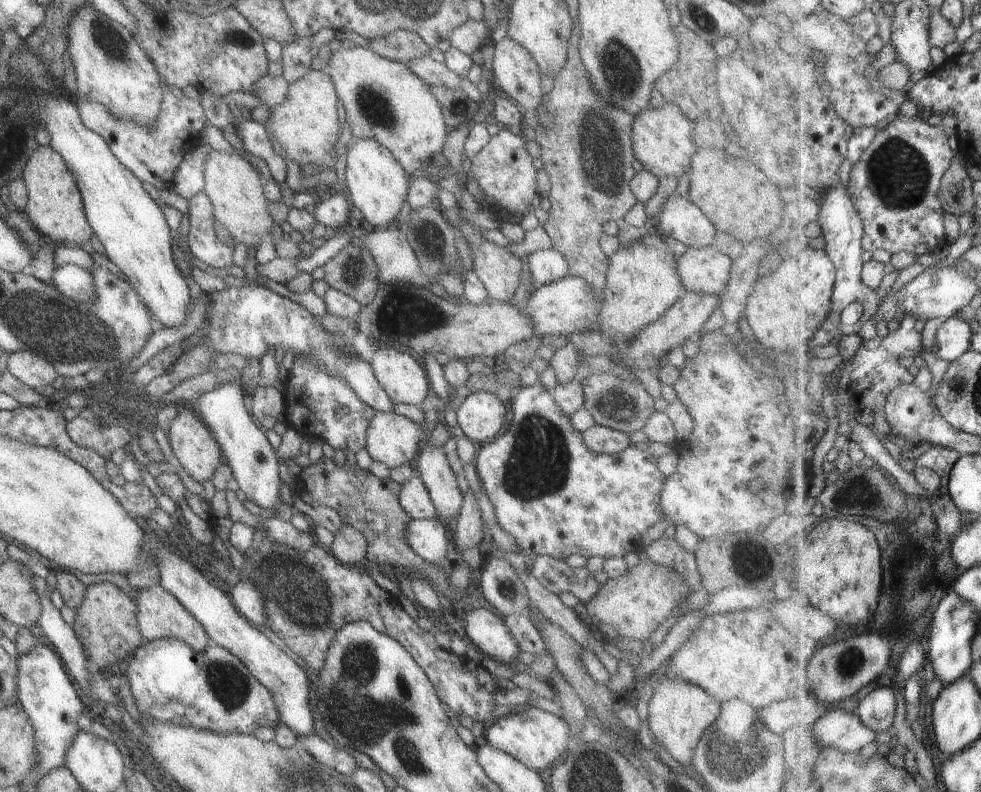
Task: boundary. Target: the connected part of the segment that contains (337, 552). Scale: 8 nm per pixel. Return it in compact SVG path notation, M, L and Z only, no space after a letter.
M342 525L333 536L331 545L327 548L330 554L340 563L354 565L364 559L367 540L363 533L351 526Z

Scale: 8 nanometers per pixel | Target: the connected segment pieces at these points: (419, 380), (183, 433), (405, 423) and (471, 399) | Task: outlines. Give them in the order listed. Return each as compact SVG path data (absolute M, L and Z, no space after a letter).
M389 346L377 348L368 360L375 381L390 401L419 405L431 387L415 358Z
M189 408L179 409L178 414L169 422L167 433L174 463L183 469L193 481L199 484L206 482L211 478L215 469L222 464L221 450L217 442L213 440L205 424Z
M375 411L365 430L364 450L371 460L391 469L409 463L418 453L421 434L417 422L393 412Z
M492 388L473 392L455 409L456 431L478 446L492 440L505 424L505 406Z

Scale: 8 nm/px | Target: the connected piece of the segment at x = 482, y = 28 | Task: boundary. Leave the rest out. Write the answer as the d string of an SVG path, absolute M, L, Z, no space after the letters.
M467 18L463 24L455 26L451 32L449 32L449 46L459 50L467 56L475 54L477 48L483 48L485 42L487 42L487 36L490 36L487 26L482 21L473 21Z

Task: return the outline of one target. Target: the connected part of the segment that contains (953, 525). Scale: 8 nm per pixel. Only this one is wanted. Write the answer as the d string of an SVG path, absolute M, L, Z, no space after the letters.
M946 491L934 495L931 501L932 513L940 532L944 532L950 538L955 539L961 533L963 526L961 510L957 508L953 498Z

